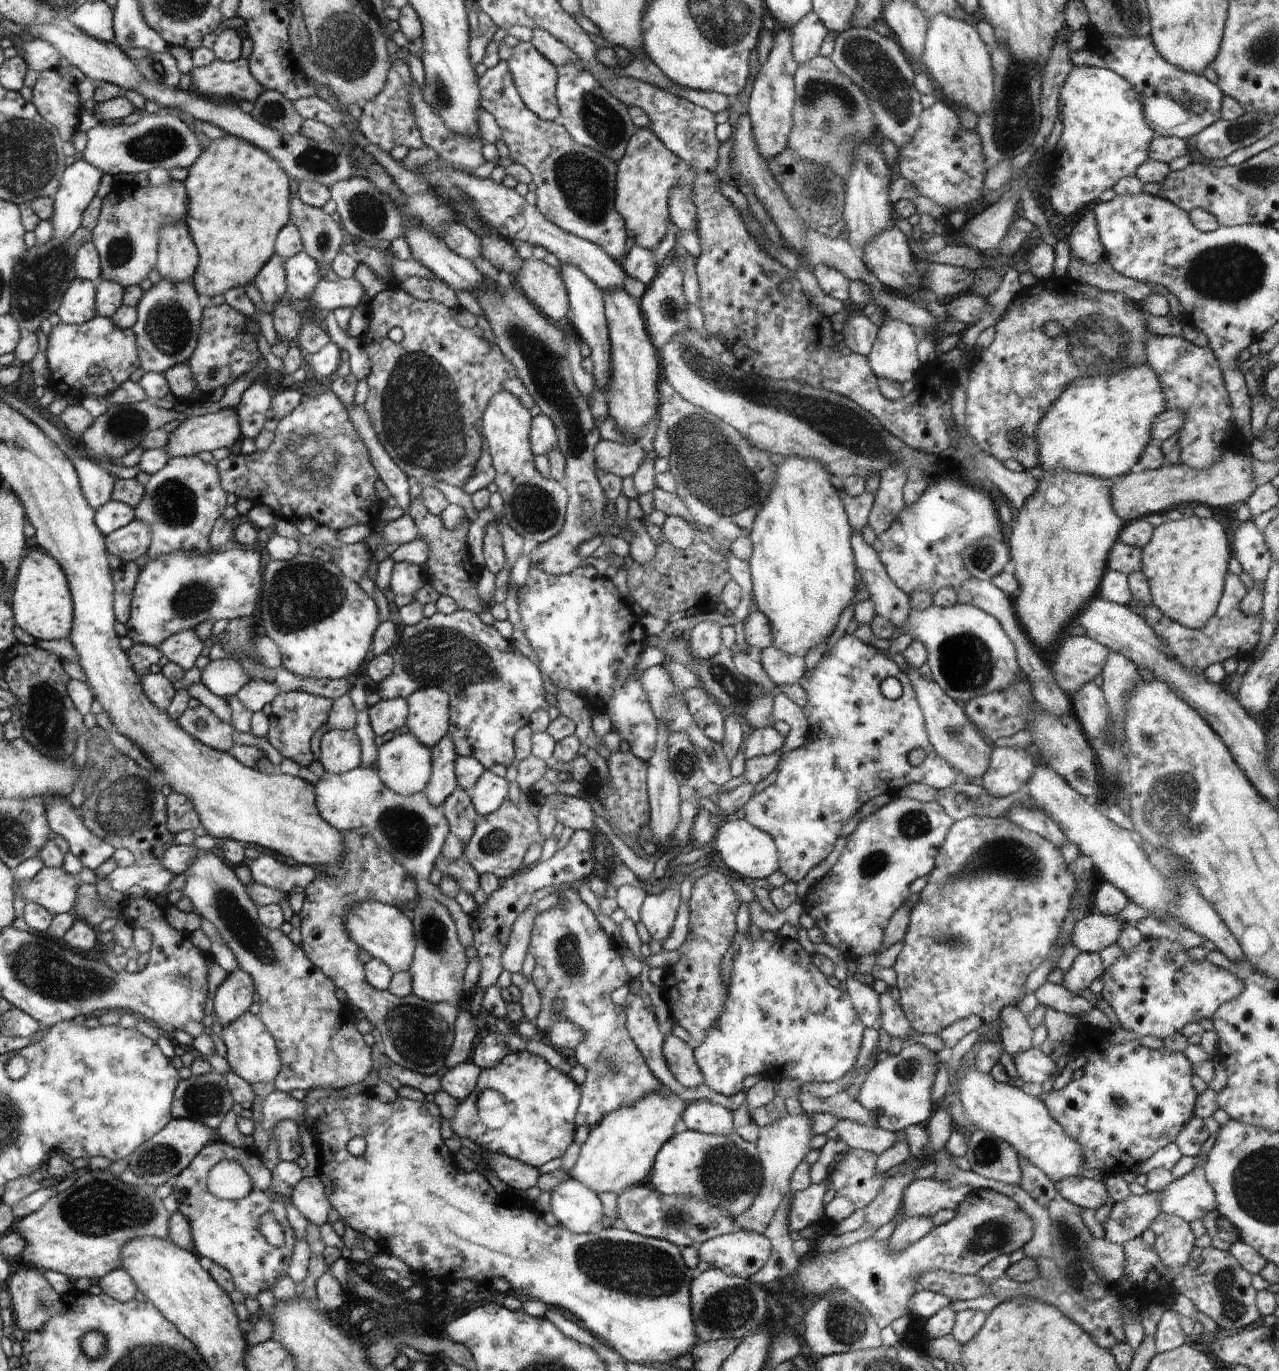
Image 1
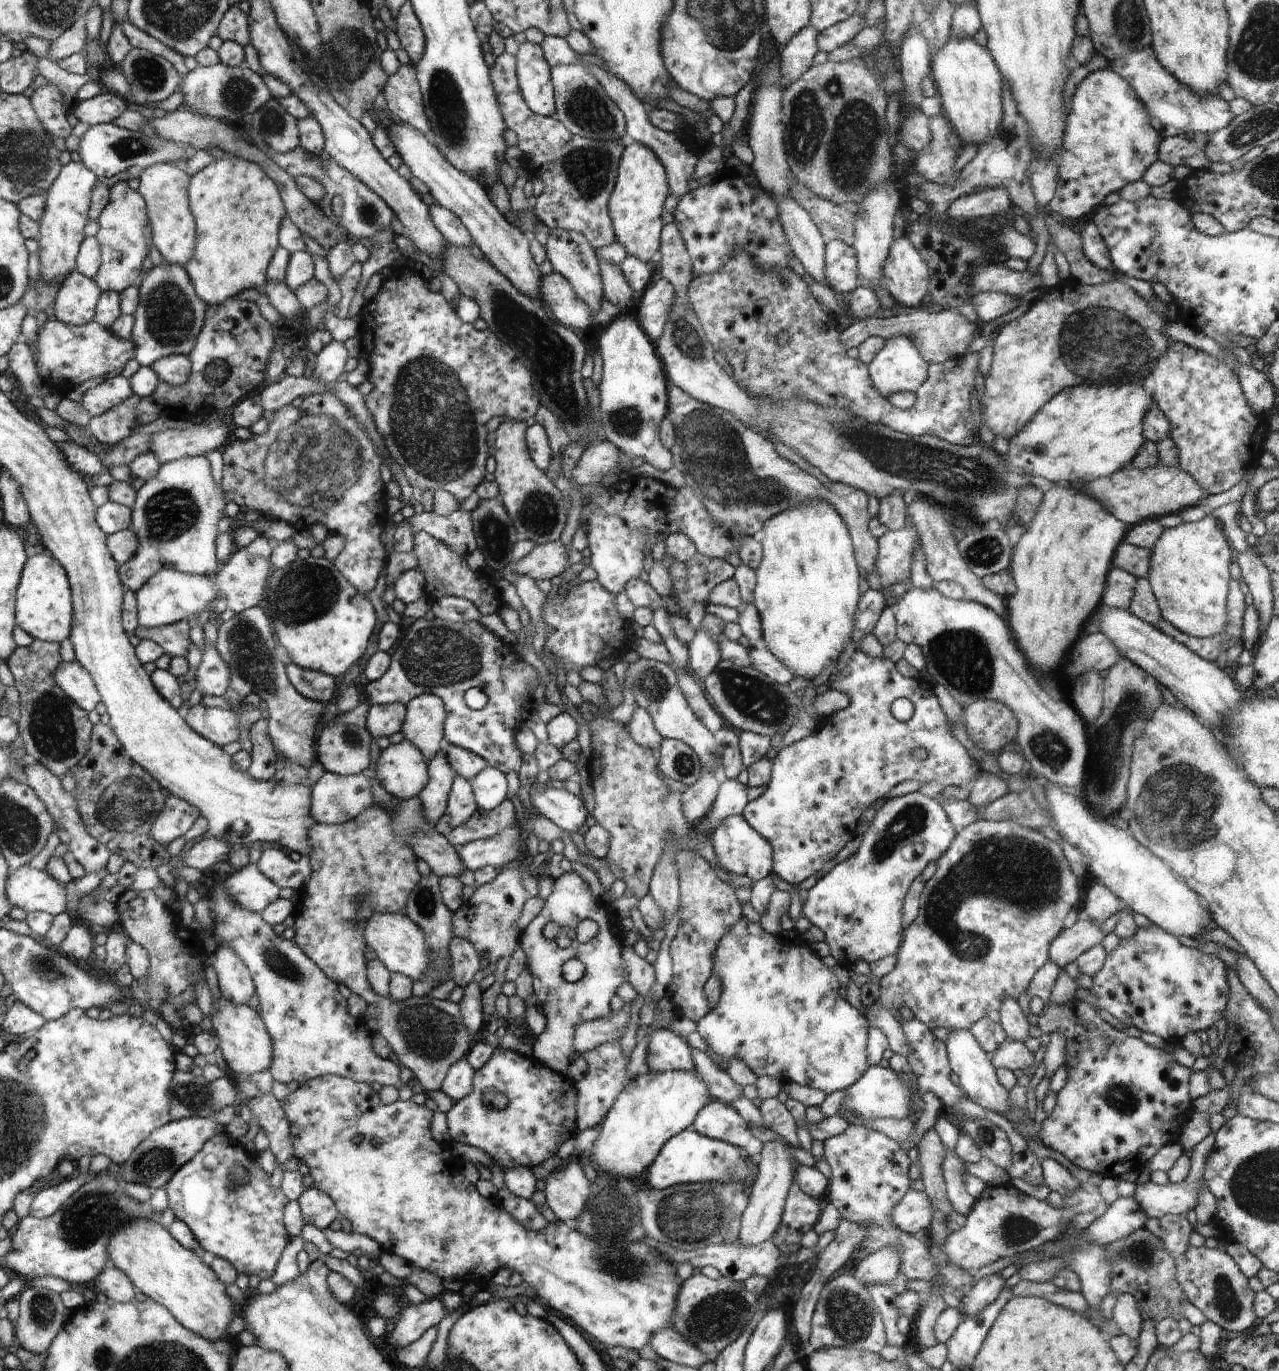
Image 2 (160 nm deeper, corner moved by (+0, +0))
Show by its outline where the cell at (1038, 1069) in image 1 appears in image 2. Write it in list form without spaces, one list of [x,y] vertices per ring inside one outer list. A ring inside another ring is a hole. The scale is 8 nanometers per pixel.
[[[1004,1040],[990,1055],[994,1069],[1004,1068],[1010,1071],[1025,1070],[1032,1066],[1035,1056],[1028,1050],[1023,1042],[1018,1040]]]

